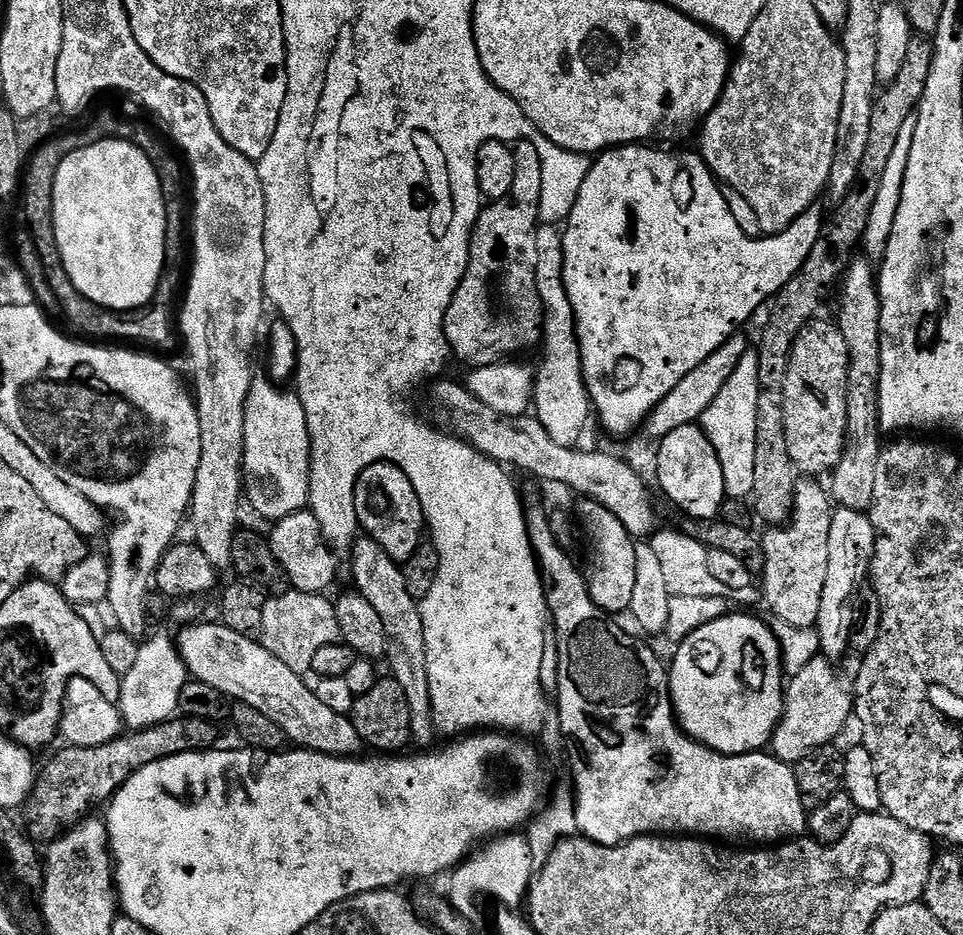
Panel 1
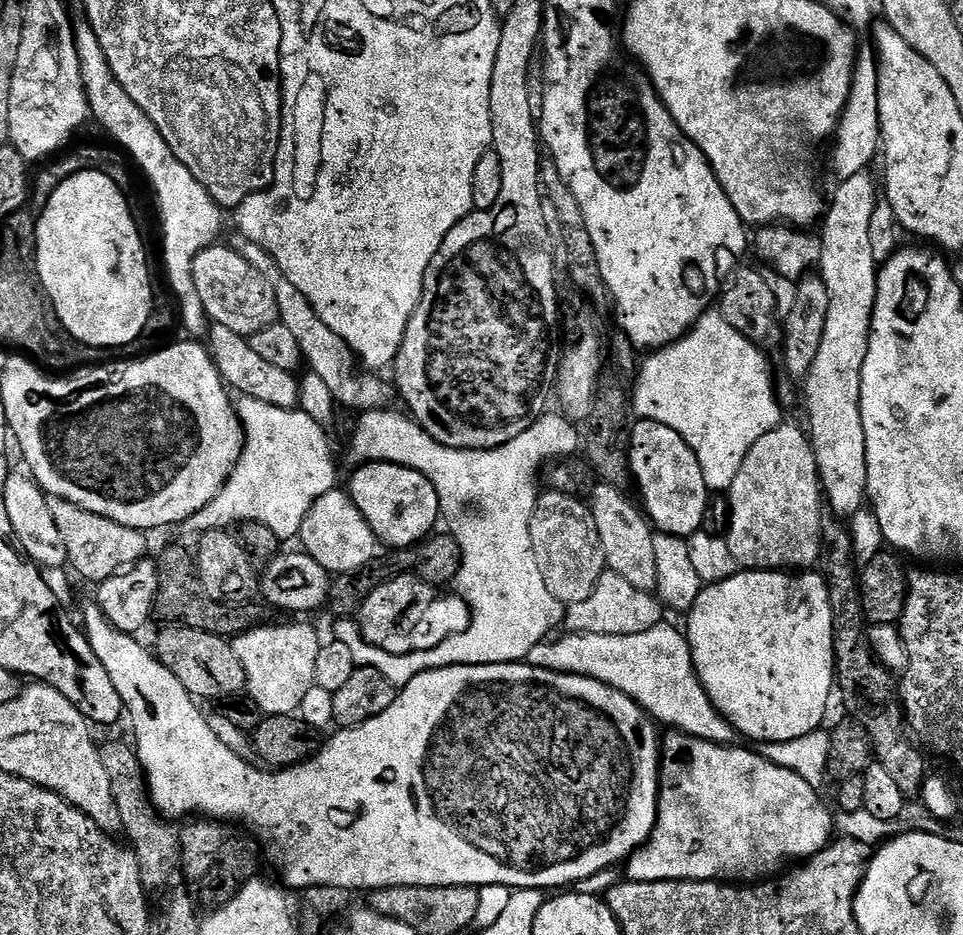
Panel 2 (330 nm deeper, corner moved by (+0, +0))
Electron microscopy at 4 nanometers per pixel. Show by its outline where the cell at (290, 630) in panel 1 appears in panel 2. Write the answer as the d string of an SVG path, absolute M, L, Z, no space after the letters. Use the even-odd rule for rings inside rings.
M271 622L254 627L231 641L234 654L238 656L238 662L242 664L242 670L248 679L247 695L260 707L265 716L291 716L299 709L306 690L313 688L316 683L314 662L318 662L321 643L322 637L308 624L271 624Z

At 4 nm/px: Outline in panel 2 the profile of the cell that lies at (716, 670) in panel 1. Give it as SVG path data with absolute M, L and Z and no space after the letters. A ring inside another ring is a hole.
M740 570L735 576L726 578L717 584L709 584L698 594L698 602L694 602L692 611L687 613L688 628L686 635L692 651L692 661L696 667L698 678L710 698L710 702L718 710L726 722L741 737L757 740L760 746L774 742L790 742L794 738L802 738L806 734L819 729L824 723L824 715L828 712L828 699L834 696L836 679L836 655L834 654L834 618L830 610L830 594L824 577L816 570L804 570L799 574L791 571L762 572L759 570Z

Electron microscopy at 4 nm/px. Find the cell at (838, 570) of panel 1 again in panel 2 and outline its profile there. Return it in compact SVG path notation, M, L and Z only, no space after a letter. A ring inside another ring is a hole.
M868 170L862 171L839 181L822 217L824 232L818 236L821 240L818 275L826 286L826 294L830 294L830 307L826 309L822 346L808 376L802 380L804 404L808 407L806 428L816 455L820 487L827 507L829 504L833 508L829 509L840 518L851 518L855 512L861 511L868 495L866 434L862 430L860 395L862 366L866 362L872 333L878 271L870 247L870 218L878 199L878 180L872 174Z

